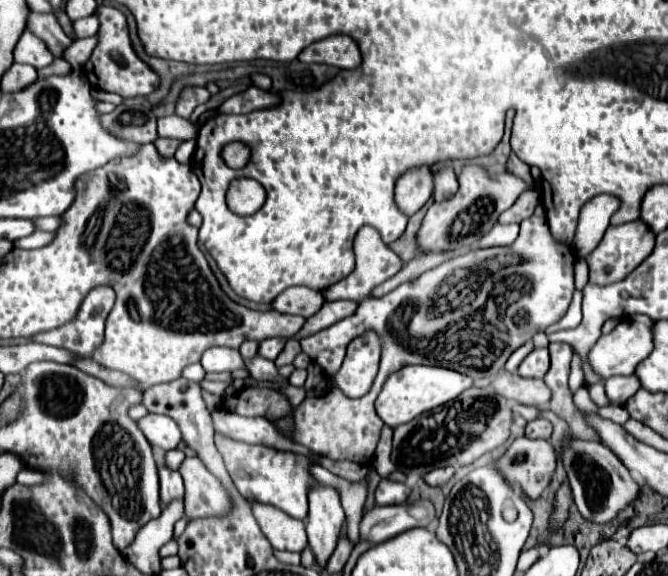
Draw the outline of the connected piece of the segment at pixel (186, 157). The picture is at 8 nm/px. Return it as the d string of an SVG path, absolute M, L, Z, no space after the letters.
M187 140L187 142L183 142L183 146L179 146L179 150L175 152L175 158L181 164L189 164L193 152L195 152L195 140Z

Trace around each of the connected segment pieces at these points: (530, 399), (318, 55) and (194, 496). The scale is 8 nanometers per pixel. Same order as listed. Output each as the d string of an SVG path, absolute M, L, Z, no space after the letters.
M509 372L499 374L493 384L497 394L509 398L509 400L517 400L521 404L529 404L529 406L537 406L543 408L549 404L551 400L551 390L547 388L547 384L543 380L531 380L531 378L521 378Z
M345 34L329 36L319 42L313 42L299 54L301 62L319 62L337 68L357 68L361 64L359 46Z
M189 456L179 466L185 482L185 518L221 516L231 508L231 498L223 484L195 456Z

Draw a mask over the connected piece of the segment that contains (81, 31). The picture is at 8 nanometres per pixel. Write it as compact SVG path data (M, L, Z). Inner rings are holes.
M87 16L83 20L75 20L71 22L73 24L73 32L77 38L89 38L89 36L95 36L97 34L97 28L99 28L99 20L97 16Z

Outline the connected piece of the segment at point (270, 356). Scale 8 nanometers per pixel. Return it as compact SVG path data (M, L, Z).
M267 338L263 342L259 342L259 356L267 358L267 360L275 360L279 356L279 352L283 350L285 340L283 338Z

